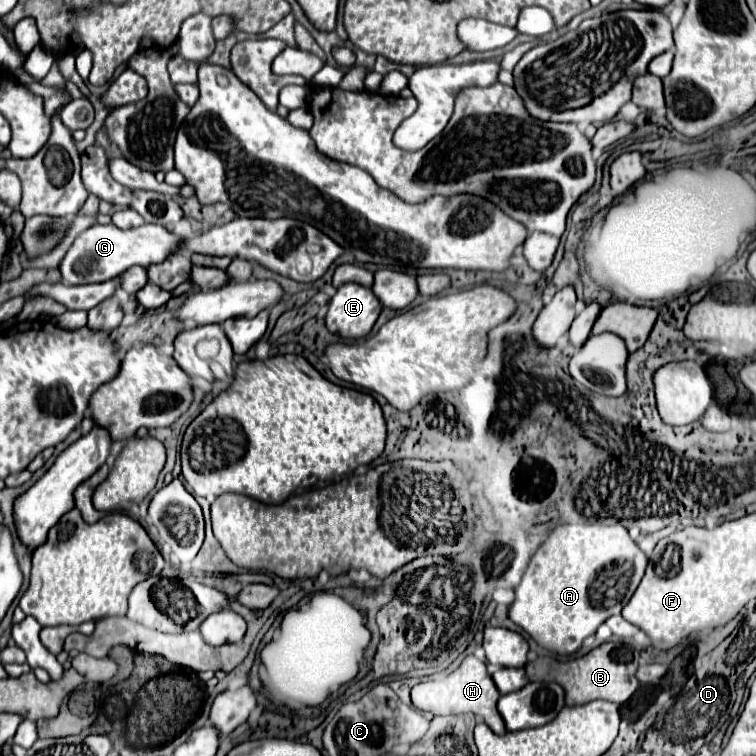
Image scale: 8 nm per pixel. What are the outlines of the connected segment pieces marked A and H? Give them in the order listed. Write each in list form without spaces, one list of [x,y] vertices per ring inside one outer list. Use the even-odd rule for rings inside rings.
[[[585,519],[574,521],[573,525],[557,525],[547,541],[535,551],[521,583],[515,587],[515,601],[509,607],[509,619],[525,629],[541,647],[559,655],[571,655],[605,619],[621,613],[643,579],[645,567],[647,555],[621,525],[597,525]]]
[[[467,655],[463,659],[463,663],[443,681],[427,681],[427,683],[419,683],[411,689],[411,701],[417,709],[433,713],[433,715],[457,715],[457,713],[475,713],[477,717],[481,717],[497,735],[503,735],[505,729],[505,721],[501,717],[501,713],[497,711],[497,701],[499,701],[499,691],[491,679],[491,675],[487,673],[487,667],[481,659],[477,659],[475,655]]]

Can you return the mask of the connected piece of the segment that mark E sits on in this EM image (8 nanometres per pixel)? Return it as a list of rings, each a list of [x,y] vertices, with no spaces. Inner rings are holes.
[[[345,283],[329,301],[325,315],[327,329],[343,339],[365,337],[381,313],[381,303],[375,293],[359,283]]]

